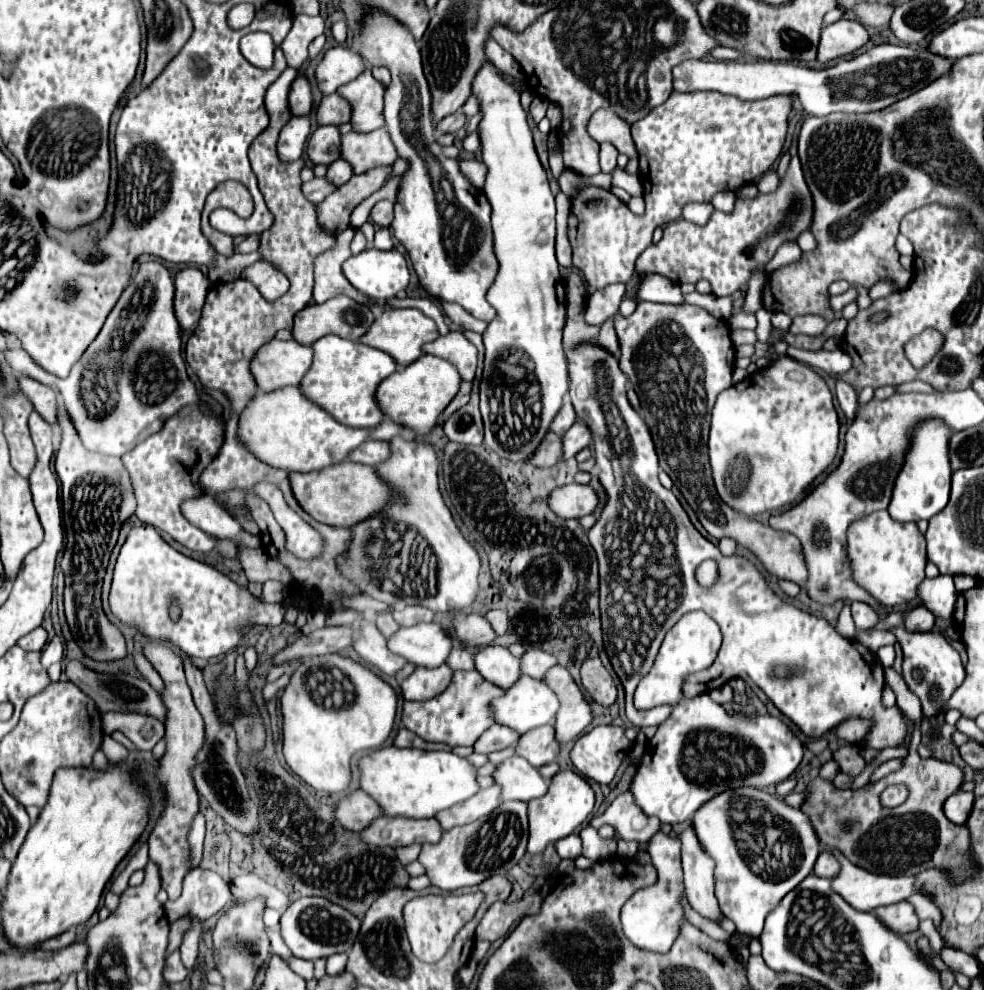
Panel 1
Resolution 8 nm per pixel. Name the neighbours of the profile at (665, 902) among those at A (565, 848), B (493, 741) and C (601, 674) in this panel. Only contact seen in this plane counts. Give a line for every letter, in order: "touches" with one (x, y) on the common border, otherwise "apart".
A: apart
B: apart
C: apart

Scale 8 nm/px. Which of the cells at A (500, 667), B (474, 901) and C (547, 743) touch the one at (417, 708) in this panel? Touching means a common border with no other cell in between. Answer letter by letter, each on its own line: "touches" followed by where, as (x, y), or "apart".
A: touches (488, 680)
B: apart
C: apart

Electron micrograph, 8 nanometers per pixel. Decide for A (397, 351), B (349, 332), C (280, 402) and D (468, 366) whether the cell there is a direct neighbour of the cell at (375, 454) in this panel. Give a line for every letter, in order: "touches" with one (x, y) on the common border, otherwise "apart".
A: apart
B: apart
C: touches (356, 448)
D: apart

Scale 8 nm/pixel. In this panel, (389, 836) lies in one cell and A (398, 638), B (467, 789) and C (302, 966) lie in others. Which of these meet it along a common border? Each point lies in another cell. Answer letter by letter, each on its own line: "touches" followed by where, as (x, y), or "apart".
A: apart
B: touches (408, 816)
C: apart

